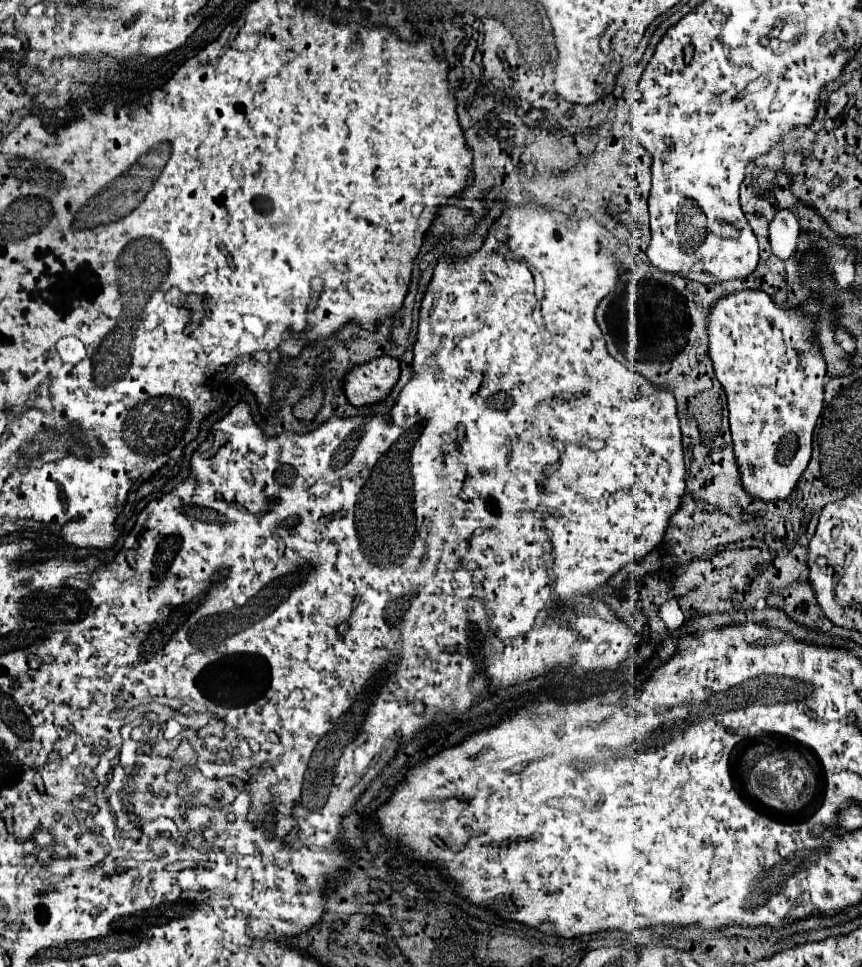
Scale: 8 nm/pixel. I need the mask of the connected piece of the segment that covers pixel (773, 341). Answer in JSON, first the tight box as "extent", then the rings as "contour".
{"extent":[706,290,826,500],"contour":[[[740,290],[718,298],[706,318],[708,352],[714,374],[726,392],[730,433],[742,488],[746,488],[746,494],[756,500],[788,500],[810,462],[812,434],[822,410],[822,390],[826,374],[826,364],[822,360],[822,352],[816,344],[814,334],[816,316],[818,304],[814,302],[806,302],[796,310],[786,310],[778,308],[762,290]]]}

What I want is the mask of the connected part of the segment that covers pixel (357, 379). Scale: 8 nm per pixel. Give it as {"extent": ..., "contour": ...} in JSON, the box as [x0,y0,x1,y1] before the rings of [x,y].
{"extent":[344,356,400,406],"contour":[[[380,356],[366,364],[350,368],[344,376],[344,392],[350,404],[364,406],[384,400],[400,376],[400,366],[394,356]]]}

